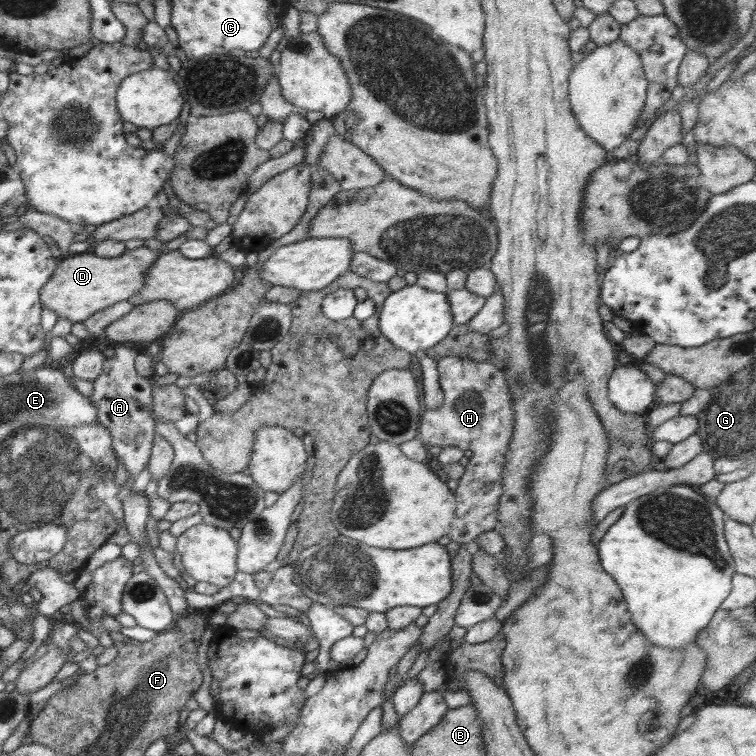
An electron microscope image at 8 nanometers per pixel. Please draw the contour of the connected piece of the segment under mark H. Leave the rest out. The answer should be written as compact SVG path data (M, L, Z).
M444 356L436 361L439 382L444 391L444 404L436 410L422 412L418 438L427 446L445 447L452 445L462 450L470 450L472 456L465 465L464 474L458 480L454 493L456 509L450 522L448 536L452 542L472 546L474 540L482 533L494 531L497 525L498 502L502 496L502 471L506 463L506 451L510 437L514 433L514 410L512 394L505 380L504 370L491 362L480 362L458 356Z

